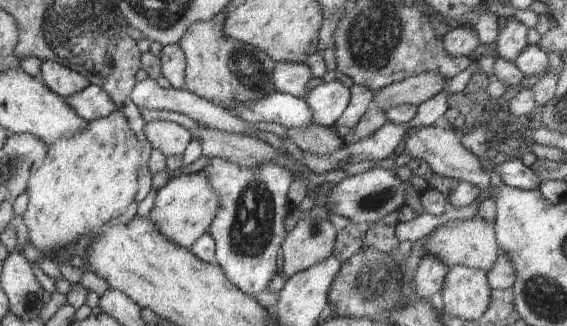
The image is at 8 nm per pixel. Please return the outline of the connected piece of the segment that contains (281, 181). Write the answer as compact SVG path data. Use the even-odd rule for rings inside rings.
M219 157L208 160L201 171L206 173L210 190L218 194L218 208L208 230L215 242L216 264L236 288L256 297L267 290L277 274L278 250L289 234L284 221L294 210L287 198L294 178L276 162L252 168Z

